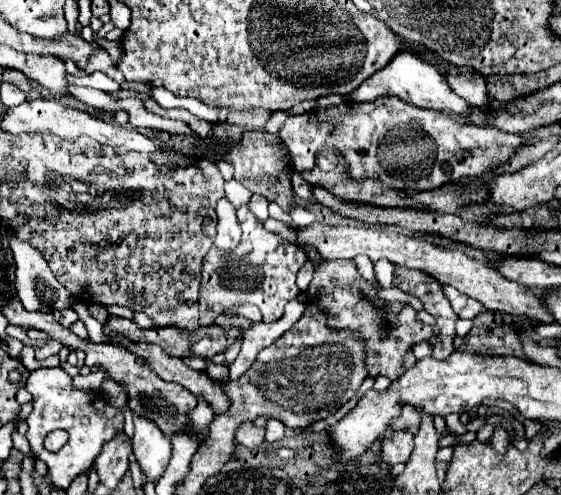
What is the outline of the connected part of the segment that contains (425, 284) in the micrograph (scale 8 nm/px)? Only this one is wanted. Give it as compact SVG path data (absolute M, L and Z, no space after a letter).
M397 267L393 271L393 287L417 297L425 311L429 311L437 323L445 323L445 329L441 335L445 335L445 343L433 345L433 357L445 359L453 351L453 339L455 339L455 323L459 315L451 309L451 303L447 295L443 293L443 287L437 279L431 275L425 275L423 271L413 271L409 267Z

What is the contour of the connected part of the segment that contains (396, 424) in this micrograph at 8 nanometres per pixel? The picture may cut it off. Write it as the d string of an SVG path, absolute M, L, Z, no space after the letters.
M403 407L401 417L393 419L393 429L401 429L401 431L417 433L419 425L421 425L421 413L413 407Z

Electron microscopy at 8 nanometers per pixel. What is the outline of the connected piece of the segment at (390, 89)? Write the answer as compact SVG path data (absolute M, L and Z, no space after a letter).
M401 51L401 55L397 55L397 59L389 63L389 67L383 67L381 71L377 71L377 75L373 75L373 79L367 79L361 87L357 87L357 91L351 93L351 99L353 101L375 101L377 97L387 97L387 95L395 95L409 105L447 111L463 119L469 119L473 113L473 107L449 87L445 75L429 63L421 63L421 59L413 55L413 51Z

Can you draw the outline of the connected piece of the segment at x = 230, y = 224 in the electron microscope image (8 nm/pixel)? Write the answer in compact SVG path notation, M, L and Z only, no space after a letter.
M223 197L215 205L215 213L217 213L215 247L219 247L219 249L233 249L233 247L237 247L237 243L241 239L241 227L237 223L235 207L227 201L227 197Z

